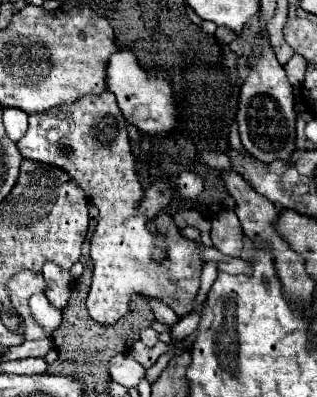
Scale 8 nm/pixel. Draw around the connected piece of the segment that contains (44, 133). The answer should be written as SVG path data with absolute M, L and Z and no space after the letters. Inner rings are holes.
M111 91L87 95L71 105L63 105L63 111L49 109L29 115L29 129L17 141L17 147L25 159L65 169L99 209L99 223L91 237L95 269L87 297L89 315L97 323L117 323L127 315L133 293L167 303L179 317L187 317L193 311L201 269L205 265L201 245L185 239L173 219L169 229L169 215L157 217L157 235L153 241L147 219L137 211L143 189L135 175L135 157L129 147L125 117ZM155 253L161 253L161 261L153 259Z

